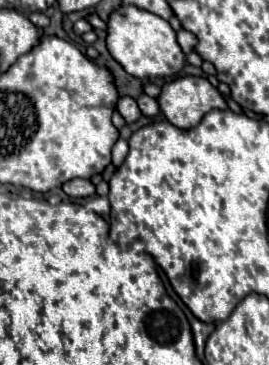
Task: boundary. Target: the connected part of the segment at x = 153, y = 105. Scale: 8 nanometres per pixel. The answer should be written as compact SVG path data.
M141 95L139 99L137 99L137 105L139 105L139 109L143 111L143 115L147 115L147 117L155 117L155 115L159 115L159 103L157 103L157 99L153 99L153 97L149 97L149 95Z

